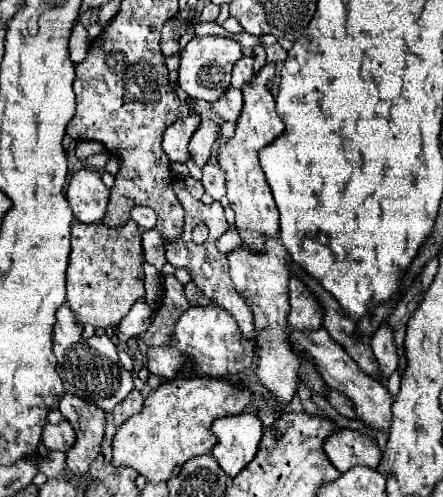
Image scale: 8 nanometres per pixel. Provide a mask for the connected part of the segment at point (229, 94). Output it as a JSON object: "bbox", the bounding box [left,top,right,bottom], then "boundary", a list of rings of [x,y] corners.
{"bbox":[210,86,242,122],"boundary":[[[230,86],[224,90],[224,94],[218,100],[210,102],[210,106],[212,106],[214,114],[220,116],[222,120],[236,122],[236,116],[240,116],[240,108],[242,108],[242,94],[240,94],[240,90]]]}

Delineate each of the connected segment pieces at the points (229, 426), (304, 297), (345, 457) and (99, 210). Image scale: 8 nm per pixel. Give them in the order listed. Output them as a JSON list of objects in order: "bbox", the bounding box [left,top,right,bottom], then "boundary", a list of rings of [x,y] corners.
[{"bbox":[212,412,262,478],"boundary":[[[252,412],[222,416],[212,422],[212,434],[218,438],[212,456],[224,472],[234,478],[256,456],[262,436],[262,422]]]},{"bbox":[288,278,322,332],"boundary":[[[290,278],[290,312],[288,326],[300,332],[316,332],[322,328],[322,308],[316,296],[296,278]]]},{"bbox":[324,430,380,472],"boundary":[[[336,430],[334,434],[330,434],[324,442],[324,452],[330,458],[330,462],[340,470],[340,472],[348,472],[354,466],[368,466],[368,468],[376,468],[380,462],[380,450],[378,446],[372,442],[372,436],[364,436],[356,430]]]},{"bbox":[66,168,110,224],"boundary":[[[86,168],[72,174],[66,190],[66,200],[70,202],[74,216],[84,224],[94,224],[102,220],[108,196],[110,190],[104,186],[100,172]]]}]

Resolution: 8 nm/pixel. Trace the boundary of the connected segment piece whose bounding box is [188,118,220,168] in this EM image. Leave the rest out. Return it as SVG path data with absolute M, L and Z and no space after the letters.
M202 118L202 124L196 128L190 140L190 156L196 162L196 166L204 166L212 154L212 144L218 136L218 124L212 118Z

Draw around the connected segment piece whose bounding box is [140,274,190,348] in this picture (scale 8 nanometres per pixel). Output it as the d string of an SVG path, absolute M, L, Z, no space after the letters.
M174 274L164 276L164 294L162 294L162 302L154 312L154 320L152 326L140 336L142 342L148 348L156 348L156 346L166 346L172 336L174 336L174 326L176 320L180 320L180 316L190 308L186 296L184 296L184 286L178 282L178 278Z

